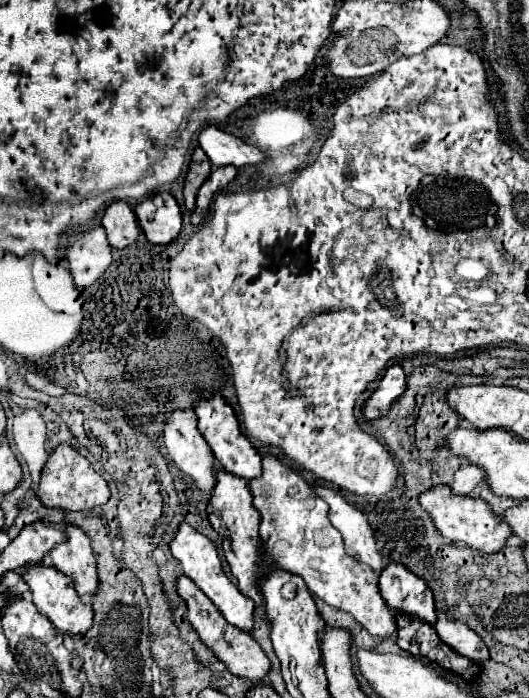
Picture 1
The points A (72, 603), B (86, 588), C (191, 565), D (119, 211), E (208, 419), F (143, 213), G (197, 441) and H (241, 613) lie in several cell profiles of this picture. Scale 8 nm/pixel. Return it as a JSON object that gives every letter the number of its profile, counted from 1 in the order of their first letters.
{"A":1,"B":2,"C":3,"D":4,"E":5,"F":6,"G":7,"H":3}

